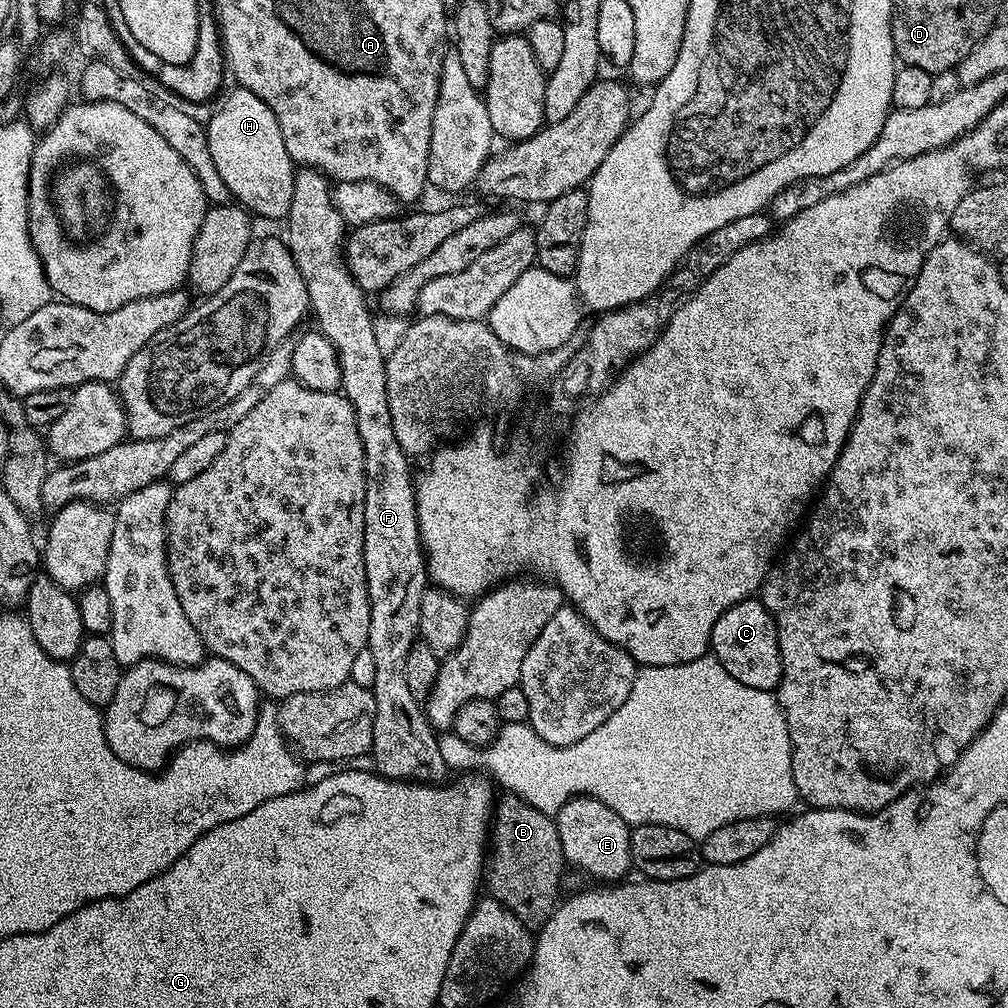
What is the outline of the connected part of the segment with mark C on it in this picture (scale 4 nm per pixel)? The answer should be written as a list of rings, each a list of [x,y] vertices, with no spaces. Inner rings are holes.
[[[749,598],[738,602],[730,610],[714,622],[711,655],[742,682],[742,686],[754,686],[754,690],[772,692],[780,686],[780,647],[776,622],[766,610],[764,601],[759,598]]]

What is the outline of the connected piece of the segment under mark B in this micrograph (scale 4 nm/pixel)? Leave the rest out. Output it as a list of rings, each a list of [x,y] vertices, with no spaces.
[[[505,793],[502,798],[495,805],[490,828],[486,892],[509,908],[525,926],[538,930],[552,917],[552,911],[561,899],[560,875],[566,869],[561,838],[553,817],[535,810],[512,793]]]

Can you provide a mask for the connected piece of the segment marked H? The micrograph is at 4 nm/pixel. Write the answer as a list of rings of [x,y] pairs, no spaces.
[[[239,86],[233,89],[219,101],[220,109],[206,120],[214,166],[222,174],[222,182],[226,182],[228,195],[235,203],[247,208],[253,217],[283,221],[290,210],[297,169],[286,150],[286,142],[282,142],[278,118],[250,90]]]

